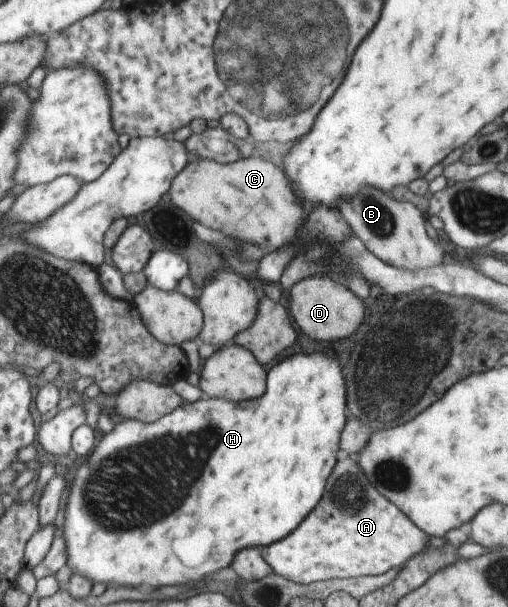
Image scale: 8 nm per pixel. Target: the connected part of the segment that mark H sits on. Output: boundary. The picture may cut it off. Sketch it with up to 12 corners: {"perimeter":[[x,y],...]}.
{"perimeter":[[339,363],[125,418],[70,485],[71,573],[197,583],[319,503]]}

